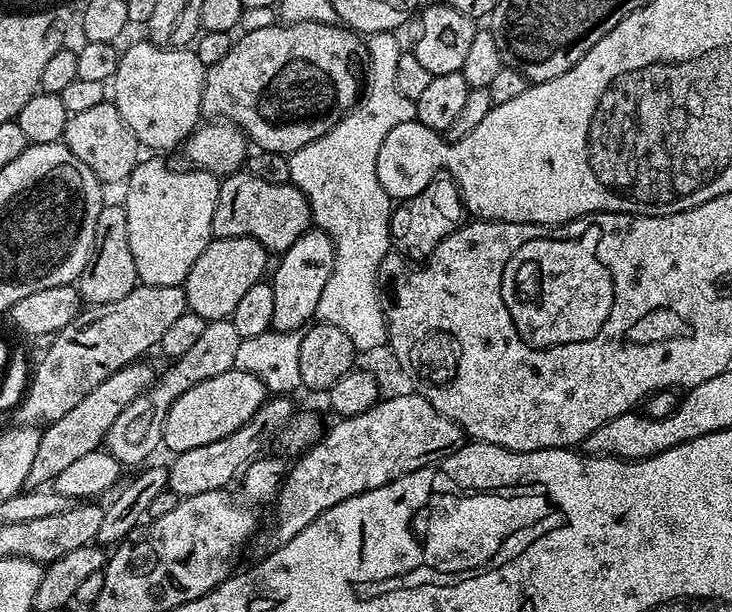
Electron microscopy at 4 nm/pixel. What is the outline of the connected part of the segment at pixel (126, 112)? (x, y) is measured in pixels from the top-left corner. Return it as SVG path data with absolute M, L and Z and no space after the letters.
M141 38L120 52L116 73L110 81L110 96L118 114L126 118L145 149L179 149L200 127L205 71L205 64L198 62L191 47L160 48L151 40Z

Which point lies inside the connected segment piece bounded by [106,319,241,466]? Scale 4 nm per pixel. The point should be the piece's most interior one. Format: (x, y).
(139, 429)

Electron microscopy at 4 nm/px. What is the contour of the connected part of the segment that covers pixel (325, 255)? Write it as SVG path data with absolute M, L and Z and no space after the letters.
M309 227L297 238L294 246L290 246L277 260L280 261L277 264L275 261L270 272L274 290L272 328L278 332L301 331L315 317L318 298L322 298L322 289L326 287L326 278L330 278L330 270L334 270L332 240L319 228Z

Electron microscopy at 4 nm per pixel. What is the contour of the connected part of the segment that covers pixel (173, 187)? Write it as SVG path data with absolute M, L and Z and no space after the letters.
M141 159L133 172L128 175L123 189L122 203L126 210L126 230L130 233L130 254L134 254L136 279L139 283L150 286L181 286L190 274L198 254L206 250L212 239L214 210L218 206L221 177L204 168L184 166L179 172L160 160Z

